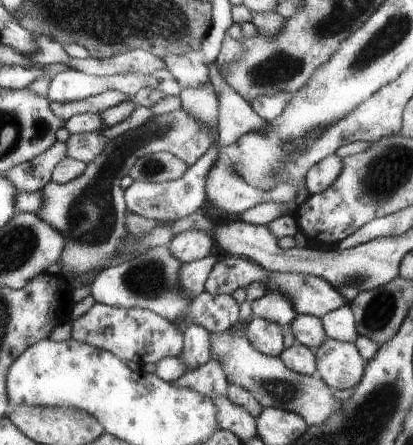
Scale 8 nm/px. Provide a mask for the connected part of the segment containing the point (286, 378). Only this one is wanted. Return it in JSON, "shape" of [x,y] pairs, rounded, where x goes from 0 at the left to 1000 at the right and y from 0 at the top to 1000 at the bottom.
{"shape":[[[569,730],[511,748],[508,802],[530,809],[554,863],[586,867],[610,883],[637,917],[676,917],[724,930],[724,937],[738,942],[751,957],[775,953],[826,908],[826,901],[816,901],[806,888],[799,888],[801,870],[768,840],[736,845],[695,829],[676,800],[644,800],[627,793],[588,751],[562,742],[564,737]]]}

